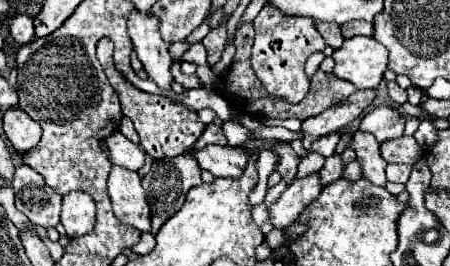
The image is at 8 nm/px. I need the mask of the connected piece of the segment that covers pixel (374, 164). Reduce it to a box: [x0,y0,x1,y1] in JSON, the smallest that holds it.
[350,132,386,186]

